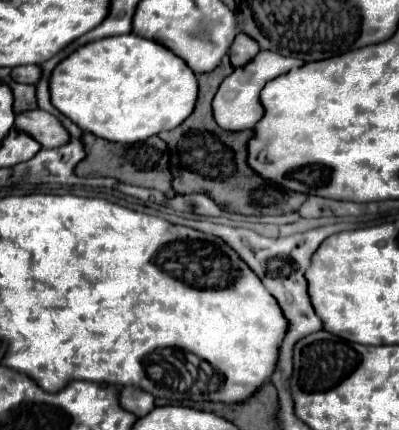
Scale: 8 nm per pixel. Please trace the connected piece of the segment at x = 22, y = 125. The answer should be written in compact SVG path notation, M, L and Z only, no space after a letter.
M30 110L16 116L18 130L32 134L42 148L56 148L68 144L68 130L64 130L62 122L44 110Z

